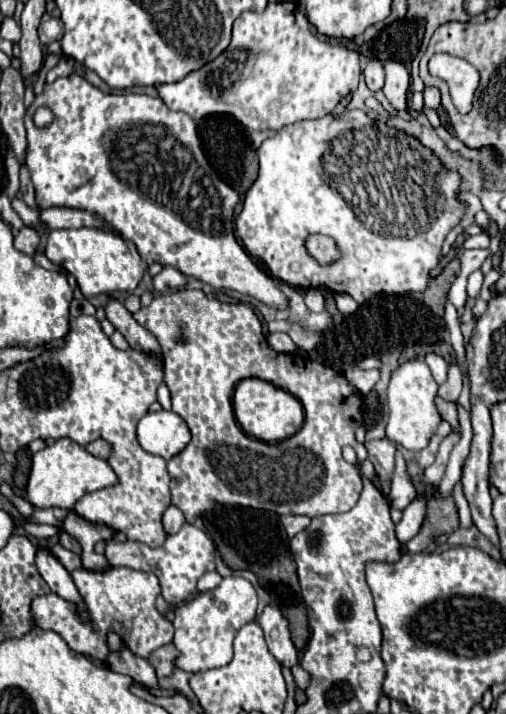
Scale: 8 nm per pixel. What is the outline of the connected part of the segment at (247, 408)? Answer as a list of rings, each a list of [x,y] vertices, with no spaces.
[[[243,379],[235,389],[233,407],[235,407],[235,417],[241,423],[243,431],[267,443],[277,443],[277,441],[287,439],[295,435],[295,431],[303,425],[301,403],[291,393],[261,379]]]

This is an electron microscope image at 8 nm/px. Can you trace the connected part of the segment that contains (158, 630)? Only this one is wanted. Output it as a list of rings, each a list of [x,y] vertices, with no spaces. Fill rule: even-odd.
[[[81,567],[75,569],[71,577],[85,603],[89,619],[79,617],[75,603],[69,603],[59,595],[49,593],[35,597],[31,603],[33,627],[53,629],[67,641],[67,645],[73,651],[97,657],[101,661],[105,661],[109,655],[109,633],[117,633],[123,639],[123,643],[133,651],[133,655],[143,659],[149,659],[149,655],[155,649],[173,641],[173,623],[165,619],[155,607],[155,599],[161,593],[161,589],[159,579],[153,573],[135,571],[129,567],[107,567],[105,571],[89,571]]]

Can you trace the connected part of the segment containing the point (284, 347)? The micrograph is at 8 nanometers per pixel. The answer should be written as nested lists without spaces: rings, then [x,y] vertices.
[[[271,333],[269,337],[267,337],[267,343],[275,349],[275,351],[279,351],[279,353],[293,353],[297,347],[295,347],[295,343],[291,341],[291,337],[287,335],[287,333]]]

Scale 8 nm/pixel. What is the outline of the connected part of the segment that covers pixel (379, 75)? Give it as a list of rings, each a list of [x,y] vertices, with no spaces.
[[[369,59],[363,75],[365,75],[365,79],[367,79],[367,87],[369,87],[369,89],[381,89],[383,83],[385,83],[383,63],[381,63],[379,59]]]

